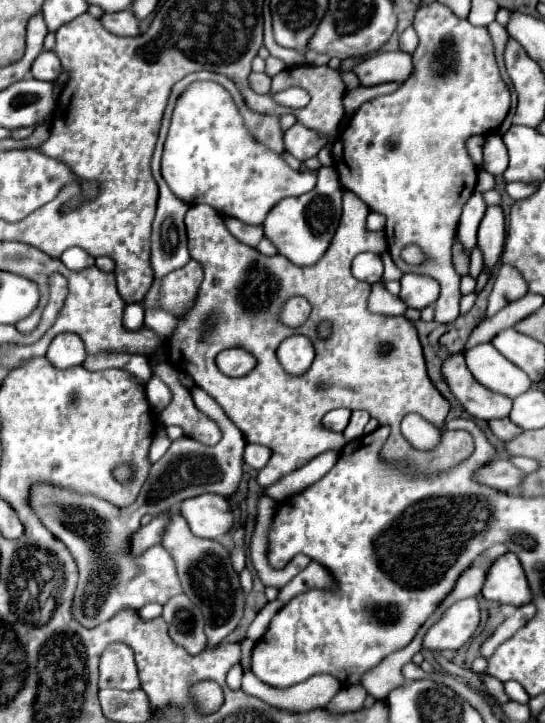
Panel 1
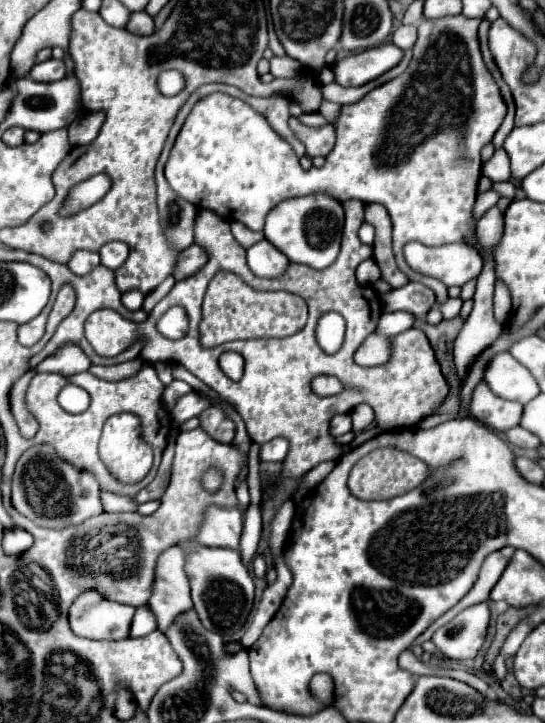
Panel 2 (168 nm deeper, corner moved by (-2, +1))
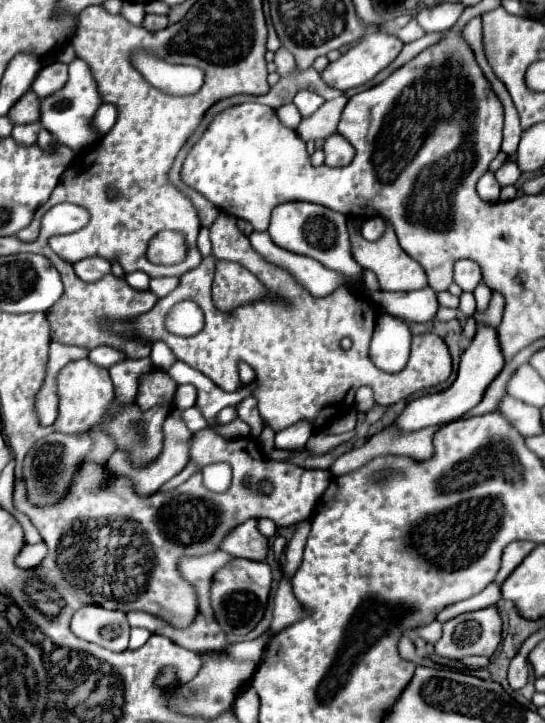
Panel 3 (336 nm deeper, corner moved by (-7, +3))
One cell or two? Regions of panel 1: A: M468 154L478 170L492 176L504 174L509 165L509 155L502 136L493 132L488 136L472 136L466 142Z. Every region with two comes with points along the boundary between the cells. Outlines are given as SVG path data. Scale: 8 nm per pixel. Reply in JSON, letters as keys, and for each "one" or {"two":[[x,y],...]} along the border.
{"A":{"two":[[487,136],[482,147],[482,159],[479,168]]}}

